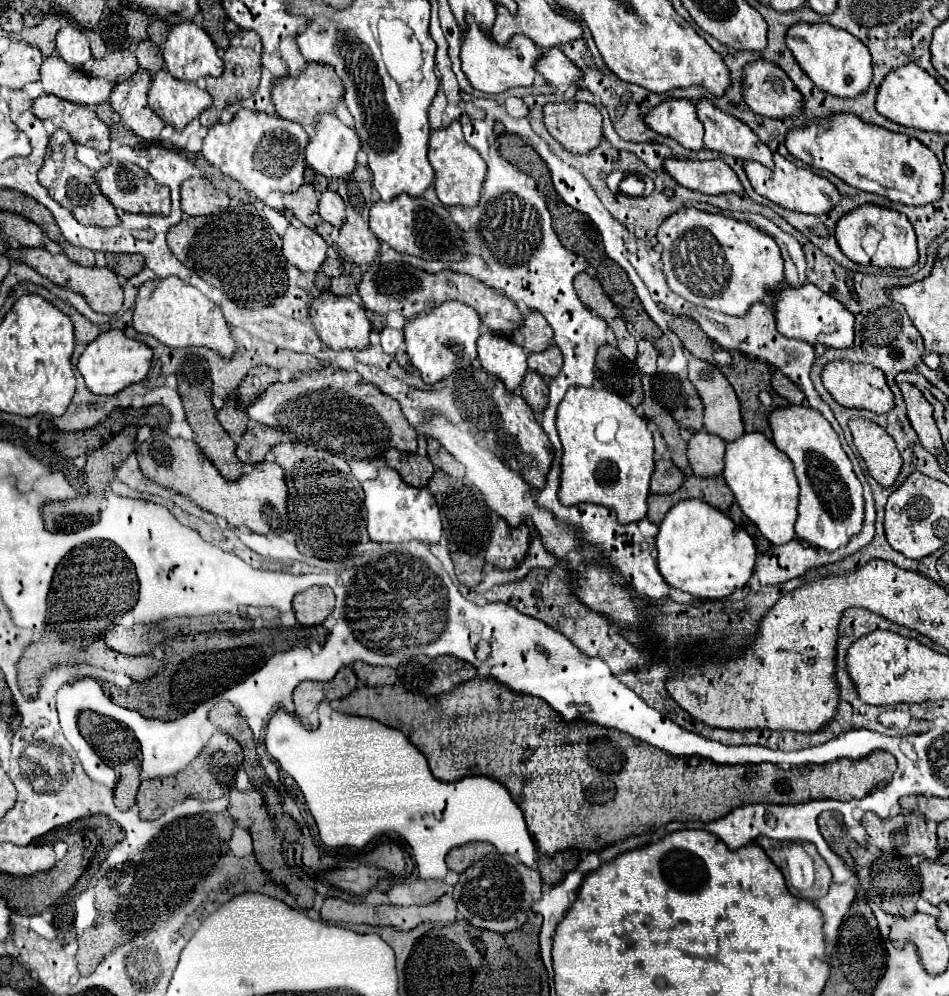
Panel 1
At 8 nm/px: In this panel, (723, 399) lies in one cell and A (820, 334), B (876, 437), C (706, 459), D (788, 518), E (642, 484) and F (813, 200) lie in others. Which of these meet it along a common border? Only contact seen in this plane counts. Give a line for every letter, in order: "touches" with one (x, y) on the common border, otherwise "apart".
A: apart
B: apart
C: touches (715, 434)
D: touches (735, 439)
E: apart
F: apart

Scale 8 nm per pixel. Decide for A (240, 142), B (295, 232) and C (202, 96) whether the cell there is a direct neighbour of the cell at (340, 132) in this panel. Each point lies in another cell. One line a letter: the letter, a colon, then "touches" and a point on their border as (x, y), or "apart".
A: touches (304, 149)
B: apart
C: apart

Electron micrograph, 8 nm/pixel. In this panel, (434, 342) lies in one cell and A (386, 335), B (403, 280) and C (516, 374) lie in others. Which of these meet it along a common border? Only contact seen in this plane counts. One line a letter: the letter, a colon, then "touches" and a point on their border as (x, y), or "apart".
A: touches (403, 338)
B: touches (448, 300)
C: touches (477, 347)

